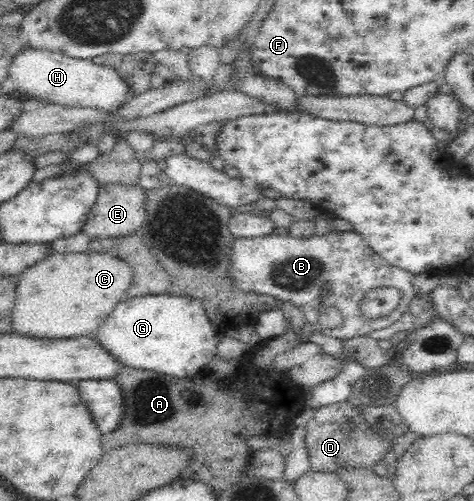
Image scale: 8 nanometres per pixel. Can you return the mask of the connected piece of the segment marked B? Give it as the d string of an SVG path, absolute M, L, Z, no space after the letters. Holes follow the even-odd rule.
M352 230L331 231L323 236L313 235L303 239L273 233L251 238L234 238L226 277L241 292L257 292L290 302L304 312L306 320L312 324L317 333L337 339L351 339L395 324L416 296L415 287L411 282L412 274L387 264ZM327 280L330 282L332 295L319 301L319 288ZM389 287L401 293L399 304L389 314L379 319L368 319L363 316L361 311L363 298L371 290ZM325 307L339 310L344 318L341 326L327 328L321 324L319 316Z

